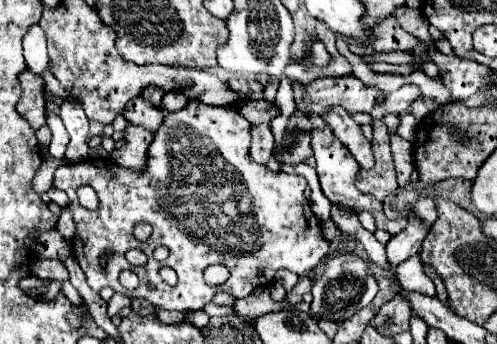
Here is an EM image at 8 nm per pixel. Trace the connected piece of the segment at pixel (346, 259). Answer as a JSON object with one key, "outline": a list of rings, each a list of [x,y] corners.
{"outline":[[[356,253],[336,255],[326,261],[326,269],[324,269],[322,277],[312,287],[312,295],[314,295],[312,311],[322,319],[342,323],[342,321],[350,319],[362,307],[370,305],[372,299],[376,297],[376,293],[378,293],[378,281],[374,279],[374,275],[370,275],[368,259],[362,259]]]}

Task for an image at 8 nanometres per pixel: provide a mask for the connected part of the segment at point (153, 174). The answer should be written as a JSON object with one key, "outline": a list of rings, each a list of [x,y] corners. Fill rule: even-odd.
{"outline":[[[190,99],[184,109],[174,111],[174,113],[166,113],[166,117],[164,117],[160,129],[154,133],[154,139],[152,139],[152,143],[150,143],[150,147],[148,147],[148,161],[146,161],[144,171],[124,169],[124,167],[116,165],[112,159],[84,159],[84,161],[78,161],[78,163],[60,165],[60,167],[56,169],[56,175],[54,175],[54,185],[56,185],[56,189],[62,189],[62,191],[70,197],[68,209],[72,211],[72,217],[74,217],[74,223],[76,223],[76,237],[74,237],[74,243],[72,243],[72,245],[74,245],[74,255],[76,255],[80,267],[84,269],[84,273],[86,273],[86,277],[88,277],[88,285],[90,285],[94,291],[100,291],[102,287],[112,287],[112,289],[118,291],[118,293],[124,293],[124,295],[128,295],[128,297],[142,297],[142,299],[146,299],[146,301],[150,301],[152,305],[162,307],[162,309],[198,311],[198,309],[202,309],[206,303],[210,303],[210,301],[212,301],[212,295],[218,293],[218,291],[230,291],[236,299],[248,297],[256,287],[268,285],[268,283],[274,279],[274,275],[276,275],[278,269],[290,269],[290,271],[294,271],[296,275],[306,275],[308,271],[312,271],[312,269],[320,263],[320,259],[328,253],[330,243],[322,237],[322,233],[320,233],[320,221],[318,221],[318,217],[312,213],[308,199],[304,197],[304,189],[306,189],[306,185],[308,185],[306,179],[304,179],[302,175],[298,175],[298,173],[270,171],[268,167],[264,167],[264,165],[260,165],[260,163],[254,163],[254,161],[250,159],[248,147],[250,147],[250,123],[248,123],[236,109],[232,109],[232,107],[214,107],[214,105],[206,105],[206,103],[202,103],[202,101]],[[82,185],[90,185],[90,187],[96,191],[98,201],[100,201],[100,205],[98,205],[96,211],[88,211],[86,207],[80,205],[80,201],[78,201],[78,197],[76,197],[76,189],[82,187]],[[140,221],[150,223],[152,229],[154,229],[152,235],[150,235],[146,241],[136,241],[136,237],[132,235],[134,225],[140,223]],[[158,245],[166,245],[166,247],[170,249],[170,257],[168,257],[168,259],[156,261],[156,259],[152,257],[152,251],[154,251]],[[130,249],[142,249],[142,251],[146,253],[146,257],[148,257],[148,263],[142,265],[142,267],[130,265],[130,263],[126,261],[126,257],[124,257],[126,251],[130,251]],[[102,255],[108,255],[108,259],[106,259],[106,271],[102,271]],[[212,263],[222,263],[222,265],[226,265],[226,267],[230,269],[230,279],[228,279],[226,283],[222,283],[222,285],[208,285],[208,283],[204,281],[204,269],[206,269],[208,265],[212,265]],[[164,265],[172,267],[172,269],[178,273],[178,285],[176,285],[176,287],[170,287],[170,285],[166,285],[166,283],[160,279],[158,269],[164,267]],[[124,269],[134,271],[134,273],[138,275],[138,279],[148,279],[148,281],[152,281],[152,283],[156,285],[156,289],[140,287],[140,285],[138,285],[138,289],[126,291],[126,289],[118,283],[118,273],[124,271]]]}

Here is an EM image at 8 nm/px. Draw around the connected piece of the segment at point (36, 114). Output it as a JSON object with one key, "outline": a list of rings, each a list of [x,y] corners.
{"outline":[[[24,69],[20,75],[20,85],[24,89],[20,101],[16,103],[16,111],[32,125],[32,129],[40,129],[46,125],[46,91],[40,75]]]}

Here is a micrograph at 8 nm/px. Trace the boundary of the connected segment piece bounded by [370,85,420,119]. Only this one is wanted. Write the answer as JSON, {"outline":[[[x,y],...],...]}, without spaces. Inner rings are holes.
{"outline":[[[404,85],[402,89],[388,93],[388,95],[384,97],[384,103],[382,103],[380,107],[376,107],[370,115],[372,115],[374,119],[384,117],[386,113],[404,115],[404,113],[408,113],[412,101],[418,99],[418,95],[420,95],[420,89],[418,89],[416,85]]]}

